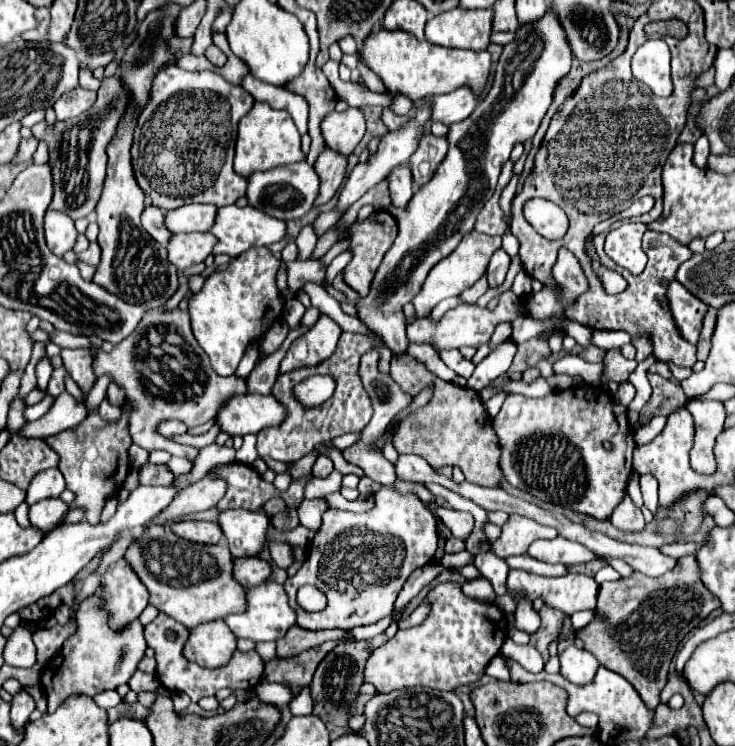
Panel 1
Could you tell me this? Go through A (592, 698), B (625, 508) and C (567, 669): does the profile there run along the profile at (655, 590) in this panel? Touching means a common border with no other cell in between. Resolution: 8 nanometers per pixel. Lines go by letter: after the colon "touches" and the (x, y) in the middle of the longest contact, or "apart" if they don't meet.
A: touches (630, 684)
B: apart
C: touches (591, 653)

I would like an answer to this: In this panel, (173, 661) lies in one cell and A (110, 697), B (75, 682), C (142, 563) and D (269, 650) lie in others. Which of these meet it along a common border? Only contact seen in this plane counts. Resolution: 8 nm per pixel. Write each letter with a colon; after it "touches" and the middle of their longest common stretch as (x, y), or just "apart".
A: apart
B: touches (144, 637)
C: touches (174, 619)
D: touches (259, 655)

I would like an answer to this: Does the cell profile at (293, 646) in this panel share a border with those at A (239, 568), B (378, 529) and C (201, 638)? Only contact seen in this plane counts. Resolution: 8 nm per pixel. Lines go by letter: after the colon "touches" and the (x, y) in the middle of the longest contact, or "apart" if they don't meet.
A: apart
B: touches (321, 629)
C: apart

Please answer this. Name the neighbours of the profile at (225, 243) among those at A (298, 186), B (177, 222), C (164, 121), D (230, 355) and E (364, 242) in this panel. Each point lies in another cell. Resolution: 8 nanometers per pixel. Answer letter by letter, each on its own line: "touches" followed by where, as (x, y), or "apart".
A: touches (267, 213)
B: touches (214, 219)
C: touches (226, 205)
D: touches (248, 249)
E: apart

